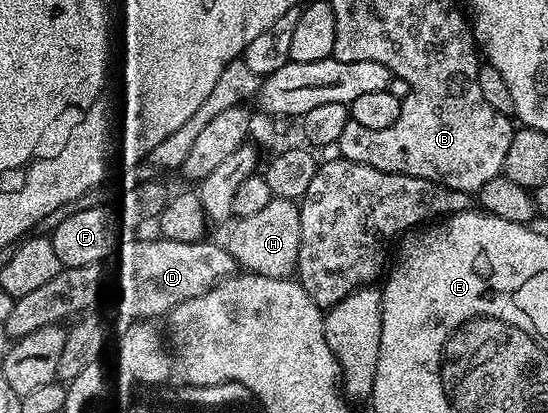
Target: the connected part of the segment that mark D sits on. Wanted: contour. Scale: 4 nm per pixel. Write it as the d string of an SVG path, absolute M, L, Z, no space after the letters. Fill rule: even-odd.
M126 239L117 244L118 272L114 275L114 291L118 294L118 311L126 321L154 321L157 315L169 316L178 303L200 297L223 279L235 274L234 258L221 242Z

